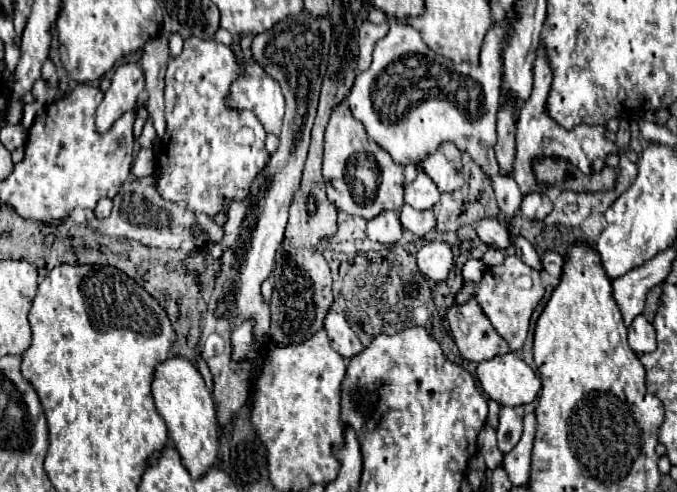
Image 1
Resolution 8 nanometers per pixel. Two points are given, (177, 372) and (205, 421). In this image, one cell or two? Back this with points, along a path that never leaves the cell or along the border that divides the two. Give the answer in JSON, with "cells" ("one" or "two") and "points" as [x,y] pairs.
{"cells":"one","points":[[190,380],[193,403]]}

